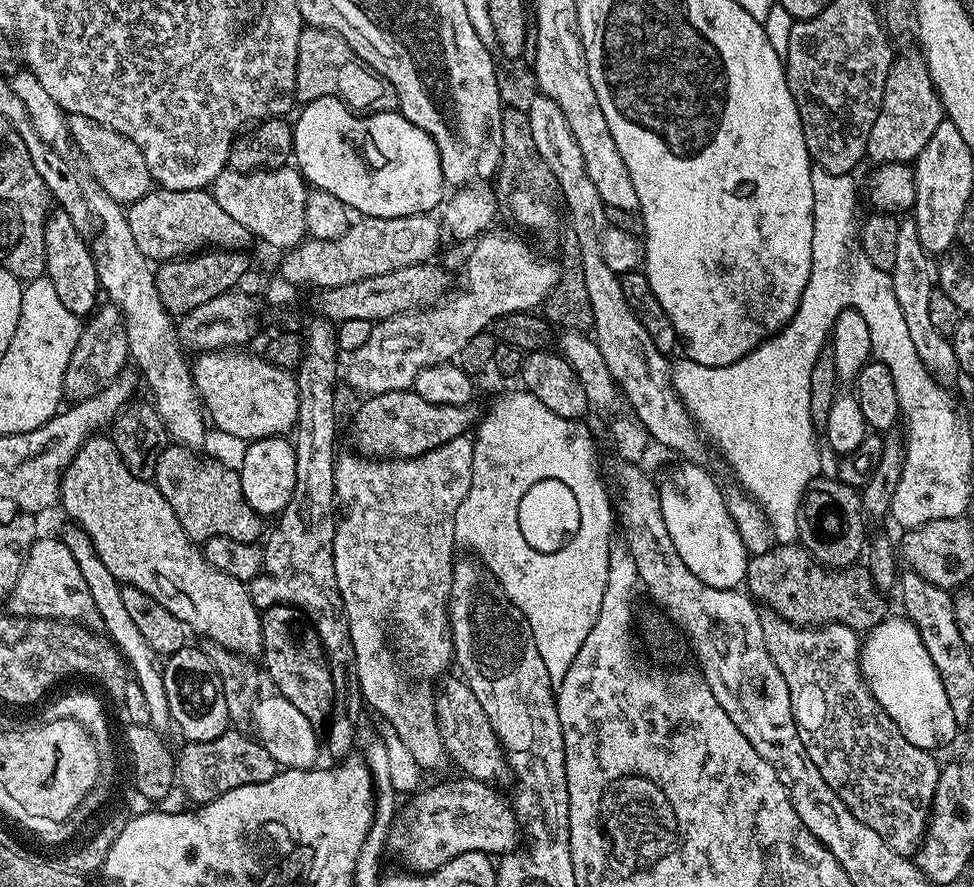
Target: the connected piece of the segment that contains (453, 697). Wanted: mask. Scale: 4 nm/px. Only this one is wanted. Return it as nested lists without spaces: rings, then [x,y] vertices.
[[[463,679],[448,680],[439,685],[436,694],[436,717],[440,723],[442,740],[449,759],[461,768],[465,777],[481,782],[497,782],[509,779],[510,769],[500,739],[486,718],[486,710],[478,703],[478,698],[468,689]]]

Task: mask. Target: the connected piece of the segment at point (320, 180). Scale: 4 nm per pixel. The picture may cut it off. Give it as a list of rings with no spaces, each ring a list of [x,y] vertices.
[[[323,96],[317,100],[307,101],[301,108],[304,109],[301,110],[300,117],[294,120],[292,124],[292,154],[295,167],[299,168],[300,175],[304,177],[305,181],[307,181],[313,189],[334,194],[334,198],[338,198],[338,202],[342,202],[353,213],[361,212],[359,215],[364,218],[374,216],[378,218],[418,216],[431,213],[433,210],[441,207],[442,201],[445,199],[444,191],[446,191],[446,185],[444,175],[442,174],[442,162],[438,158],[438,146],[434,146],[434,138],[430,138],[430,134],[426,134],[426,130],[422,130],[416,126],[414,122],[410,122],[399,110],[395,112],[357,114],[353,109],[349,108],[347,104],[343,104],[338,98],[334,98],[333,96]]]

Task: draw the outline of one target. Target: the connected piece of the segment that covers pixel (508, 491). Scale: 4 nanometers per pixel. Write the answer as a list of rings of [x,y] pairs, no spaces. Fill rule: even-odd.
[[[527,390],[519,391],[512,392],[509,396],[498,397],[493,402],[492,409],[488,412],[488,417],[485,420],[483,417],[475,429],[475,432],[477,432],[472,440],[474,466],[472,467],[472,477],[470,478],[470,490],[466,494],[466,498],[462,498],[462,506],[458,506],[454,530],[456,531],[457,545],[464,547],[465,544],[466,547],[473,548],[477,552],[473,553],[478,557],[480,563],[504,587],[504,592],[510,598],[510,602],[520,607],[526,622],[530,622],[530,630],[534,634],[534,642],[538,646],[538,654],[542,654],[542,662],[546,662],[546,670],[550,674],[550,678],[553,682],[559,682],[563,679],[566,672],[570,670],[578,650],[582,650],[582,642],[586,642],[586,634],[590,634],[590,630],[594,630],[594,626],[598,622],[598,610],[602,610],[602,594],[606,594],[606,578],[610,570],[610,550],[614,543],[614,537],[612,537],[614,504],[611,499],[608,501],[608,492],[604,489],[604,484],[600,481],[599,474],[596,473],[596,448],[592,445],[592,432],[587,428],[587,423],[584,420],[562,418],[558,414],[554,414],[554,410],[546,410],[546,406],[542,406],[542,402],[538,402],[538,398],[534,398],[534,394],[530,394]],[[549,486],[561,488],[568,492],[571,503],[576,506],[576,527],[562,534],[554,534],[553,532],[546,534],[543,525],[538,524],[534,530],[534,536],[538,541],[535,541],[526,528],[524,510],[536,488],[537,490],[543,490]]]

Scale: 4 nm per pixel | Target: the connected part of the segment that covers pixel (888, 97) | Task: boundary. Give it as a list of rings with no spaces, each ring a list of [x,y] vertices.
[[[919,50],[904,52],[895,57],[892,68],[889,70],[889,77],[886,78],[885,94],[881,102],[881,110],[874,120],[873,129],[870,130],[867,159],[873,160],[873,165],[881,164],[905,164],[915,161],[918,154],[934,138],[934,130],[946,119],[944,107],[940,101],[940,95],[936,92],[934,82],[930,78],[930,70],[924,61],[924,53]]]

